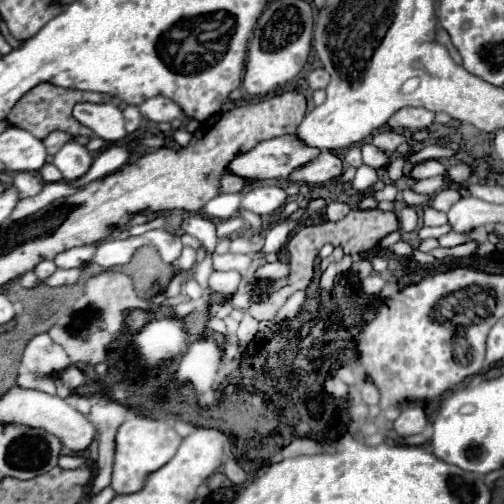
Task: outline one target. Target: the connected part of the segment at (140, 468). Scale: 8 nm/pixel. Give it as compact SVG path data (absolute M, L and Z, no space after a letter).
M130 415L116 431L116 453L114 453L114 469L112 469L112 489L116 495L130 495L140 491L144 487L144 479L152 471L158 471L172 459L172 455L178 451L182 439L174 431L172 423L162 419L150 419L150 417L138 417Z

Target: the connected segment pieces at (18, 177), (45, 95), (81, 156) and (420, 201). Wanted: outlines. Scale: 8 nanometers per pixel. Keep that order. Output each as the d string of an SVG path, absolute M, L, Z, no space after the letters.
M22 171L22 173L14 175L14 187L20 191L22 197L30 197L42 189L42 181L36 175Z
M38 83L32 91L28 91L28 95L24 95L10 111L10 115L6 117L10 125L14 127L20 127L20 129L26 129L30 131L34 137L38 139L44 139L50 131L66 131L70 135L84 135L84 137L92 137L94 133L84 127L78 119L74 119L72 115L72 107L76 103L108 103L112 97L110 95L104 95L104 93L86 93L86 91L76 91L76 89L64 89L64 87L56 87L52 83Z
M72 139L54 155L52 163L62 171L64 179L74 181L74 179L80 179L90 169L92 161L94 161L94 155L86 149L86 145Z
M410 189L403 191L403 200L409 206L426 205L430 197L428 195L416 194Z

